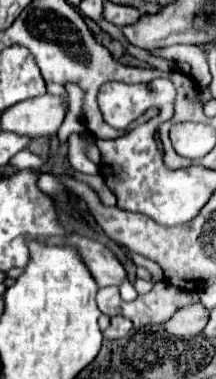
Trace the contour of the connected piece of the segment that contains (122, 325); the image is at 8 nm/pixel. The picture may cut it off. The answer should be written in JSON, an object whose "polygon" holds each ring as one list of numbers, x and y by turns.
{"polygon":[[115,316,115,318,111,318,111,326,103,332,103,336,109,340,117,340,117,338,123,338,131,328,133,328,131,320,127,320,123,316]]}

